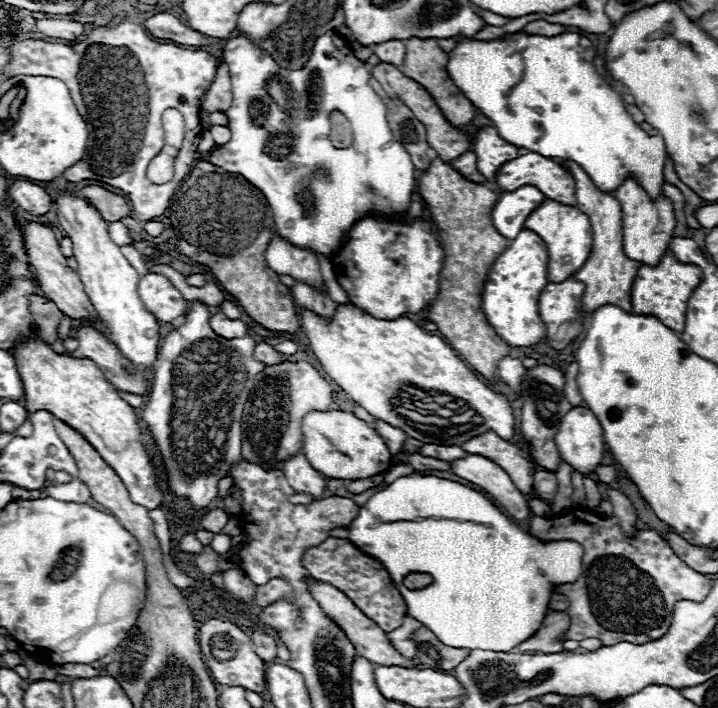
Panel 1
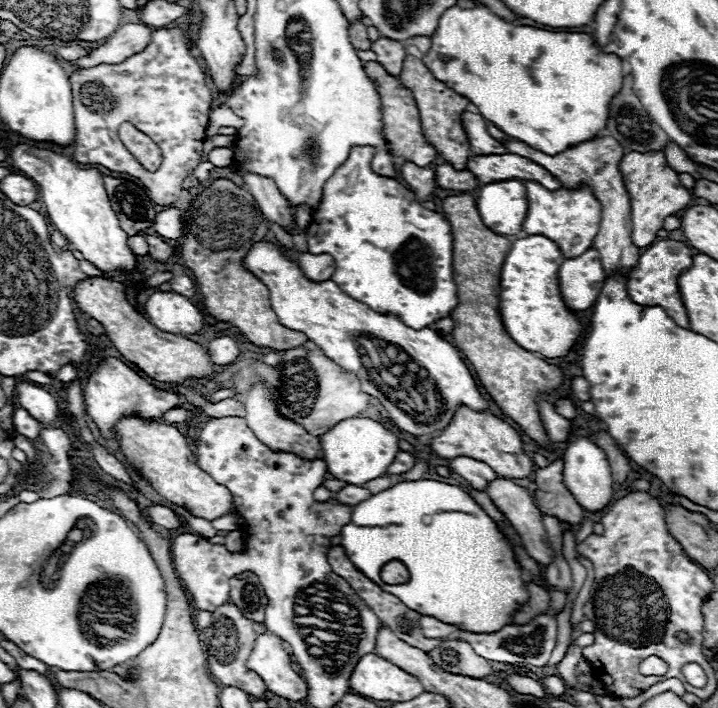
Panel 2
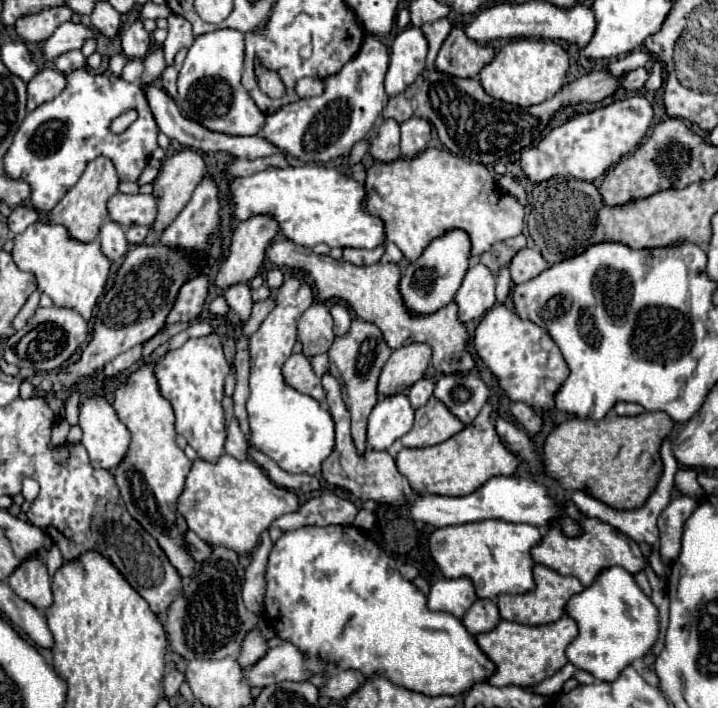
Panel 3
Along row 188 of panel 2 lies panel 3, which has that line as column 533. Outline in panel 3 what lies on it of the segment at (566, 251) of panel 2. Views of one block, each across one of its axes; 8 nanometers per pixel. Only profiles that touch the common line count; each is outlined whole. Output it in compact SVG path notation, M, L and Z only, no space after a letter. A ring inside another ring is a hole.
M482 520L434 530L430 536L430 554L446 578L470 578L478 598L498 598L500 594L526 594L536 588L532 570L536 566L530 550L540 544L542 532L530 524L512 524L504 520Z

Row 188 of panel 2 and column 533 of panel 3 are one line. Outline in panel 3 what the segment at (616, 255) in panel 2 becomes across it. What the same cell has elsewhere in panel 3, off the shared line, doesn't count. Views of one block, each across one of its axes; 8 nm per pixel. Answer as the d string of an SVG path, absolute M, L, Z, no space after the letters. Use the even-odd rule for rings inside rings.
M540 564L534 566L534 580L536 580L536 590L532 590L528 594L518 594L518 596L502 594L502 596L498 596L496 604L500 608L502 620L518 622L518 624L526 624L526 626L542 626L542 624L556 622L558 618L562 618L566 614L568 600L574 594L580 594L584 590L580 580L576 580L574 576L562 576L556 570L550 570L550 568L540 566Z

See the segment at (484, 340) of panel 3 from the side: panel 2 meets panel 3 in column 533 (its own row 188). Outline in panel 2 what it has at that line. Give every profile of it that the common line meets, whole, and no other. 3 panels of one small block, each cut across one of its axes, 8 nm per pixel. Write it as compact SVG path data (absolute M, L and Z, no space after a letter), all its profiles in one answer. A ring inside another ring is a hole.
M364 146L364 148L354 148L350 152L350 158L338 168L338 176L332 176L326 184L324 184L324 190L322 190L322 200L320 200L320 206L318 210L312 214L312 220L306 228L306 242L308 242L308 252L310 254L330 254L336 262L336 272L332 276L332 280L350 296L350 298L356 298L358 302L364 302L368 304L372 310L376 312L394 312L402 318L402 322L410 328L426 328L430 324L434 324L434 320L442 320L442 318L448 318L452 314L452 310L458 306L458 296L456 296L456 284L454 284L454 272L452 272L452 248L454 248L454 238L452 238L452 226L450 222L446 220L444 214L438 214L434 210L426 210L422 208L416 200L414 200L414 194L402 186L400 182L392 180L392 178L386 178L386 176L380 176L376 172L372 172L370 168L370 162L372 162L372 154L374 154L374 148L370 146Z

